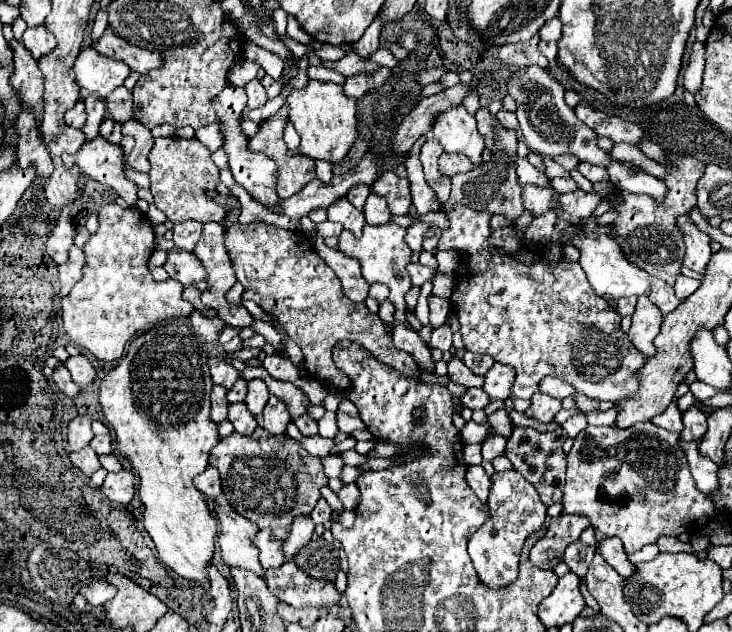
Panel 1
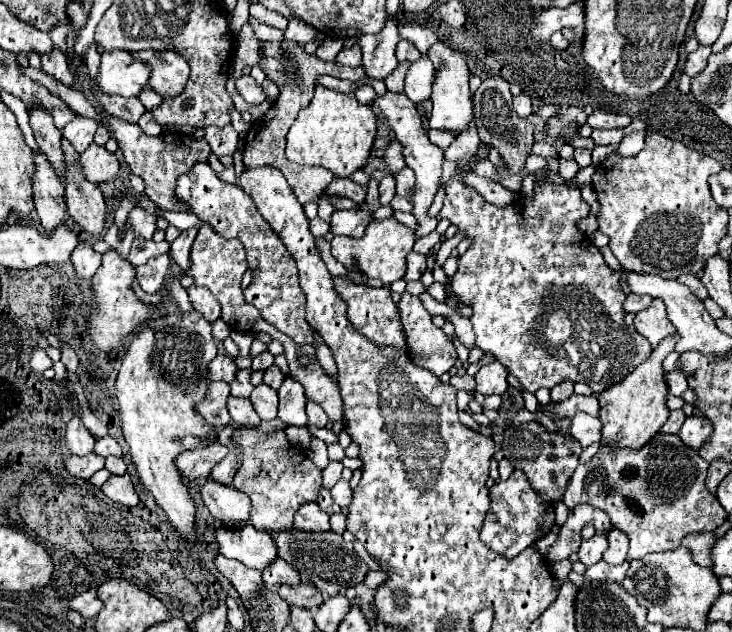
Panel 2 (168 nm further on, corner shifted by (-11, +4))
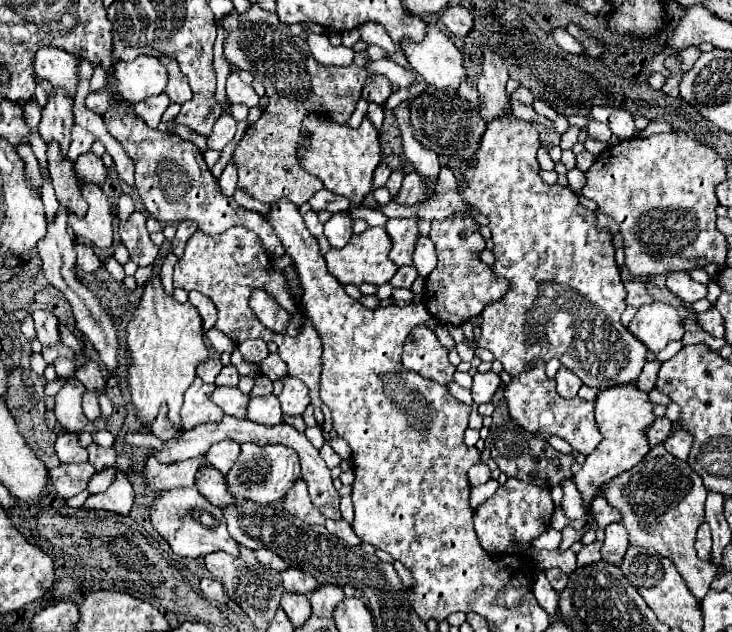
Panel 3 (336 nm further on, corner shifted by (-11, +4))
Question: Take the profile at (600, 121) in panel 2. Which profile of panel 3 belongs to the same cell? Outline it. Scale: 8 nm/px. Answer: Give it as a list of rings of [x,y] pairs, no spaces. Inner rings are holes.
[[[595,106],[591,110],[591,116],[603,124],[607,124],[611,128],[611,132],[619,138],[633,138],[635,134],[635,124],[629,112],[621,110],[621,108],[611,108],[611,106]]]

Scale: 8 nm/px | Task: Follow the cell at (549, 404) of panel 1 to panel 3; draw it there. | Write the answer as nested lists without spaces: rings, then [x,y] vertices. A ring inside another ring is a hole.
[[[561,366],[561,368],[557,370],[555,380],[557,380],[557,392],[559,392],[563,398],[575,398],[577,392],[579,392],[579,388],[583,386],[583,382],[581,382],[571,370],[567,370],[565,366]]]

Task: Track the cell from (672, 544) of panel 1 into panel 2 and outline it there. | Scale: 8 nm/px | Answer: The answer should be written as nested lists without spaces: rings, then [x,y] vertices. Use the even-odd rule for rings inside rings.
[[[699,532],[699,534],[689,534],[681,540],[681,546],[689,548],[695,562],[701,566],[711,566],[711,558],[709,558],[709,550],[715,542],[715,536],[711,532]]]

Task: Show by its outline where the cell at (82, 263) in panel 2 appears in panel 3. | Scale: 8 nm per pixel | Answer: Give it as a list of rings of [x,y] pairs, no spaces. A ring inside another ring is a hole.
[[[77,244],[75,250],[77,250],[77,268],[81,272],[95,272],[101,266],[101,260],[95,254],[93,246],[89,246],[89,244]]]

